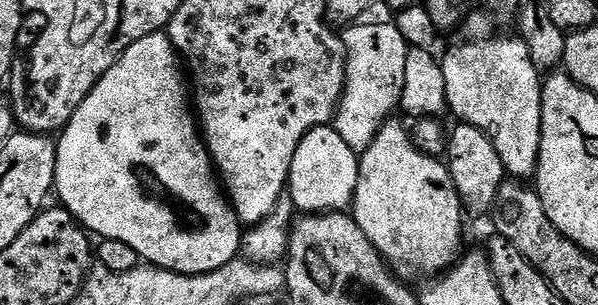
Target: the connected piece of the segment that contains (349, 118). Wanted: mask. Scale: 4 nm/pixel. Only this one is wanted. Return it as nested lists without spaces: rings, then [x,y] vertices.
[[[359,21],[348,26],[342,32],[343,49],[347,53],[347,76],[343,82],[343,97],[339,101],[339,109],[335,112],[333,126],[337,133],[341,133],[341,141],[349,145],[356,153],[362,153],[369,149],[369,145],[377,137],[383,124],[392,118],[397,111],[399,102],[403,96],[405,85],[405,61],[409,50],[405,37],[395,28],[394,22],[367,23]]]

